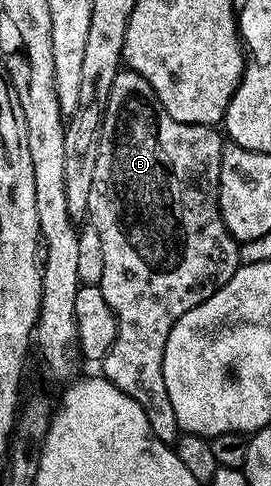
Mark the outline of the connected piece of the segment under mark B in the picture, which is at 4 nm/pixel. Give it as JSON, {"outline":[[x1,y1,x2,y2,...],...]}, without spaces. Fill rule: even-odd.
{"outline":[[122,68,114,76,114,88,110,88,110,100,104,113,100,147,98,148,98,165,94,167,94,184,90,188,90,204,88,205,90,225,98,228,98,236,102,236,104,271,102,272,102,280,98,285,102,296,106,296,106,300,116,314,118,327,114,344,108,355,102,360,102,366,104,366,102,374,108,381,113,382,119,390,125,390,143,408,150,420,150,428,165,444,175,443,182,434,182,429,171,404,171,398,167,394,166,380,163,376,163,354,166,352,167,338,170,336,175,322,183,314,190,312,190,308,202,304,202,300,214,296,214,292,218,292,222,288,222,284,226,284,230,280,230,276,234,276,234,272,241,265,240,247,226,228,220,215,220,165,226,142,222,134,222,139,220,139,219,133,221,134,219,129,210,126,186,124,170,117,166,108,162,108,154,88,150,88,150,84,138,72]]}

